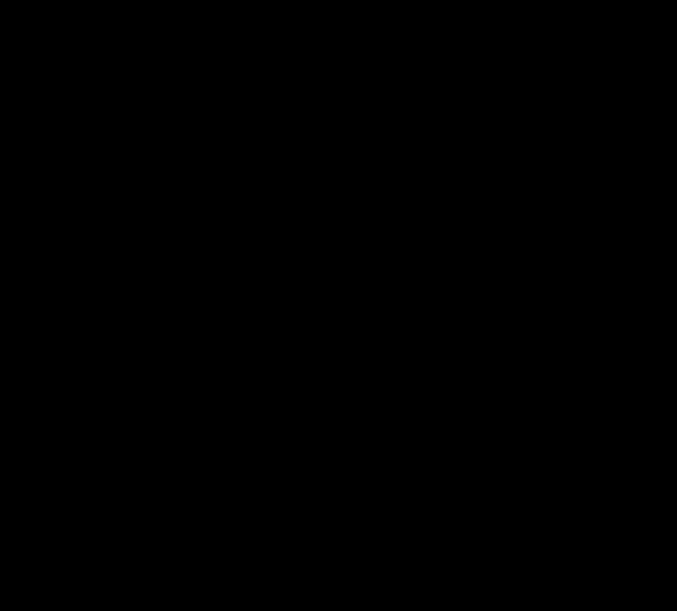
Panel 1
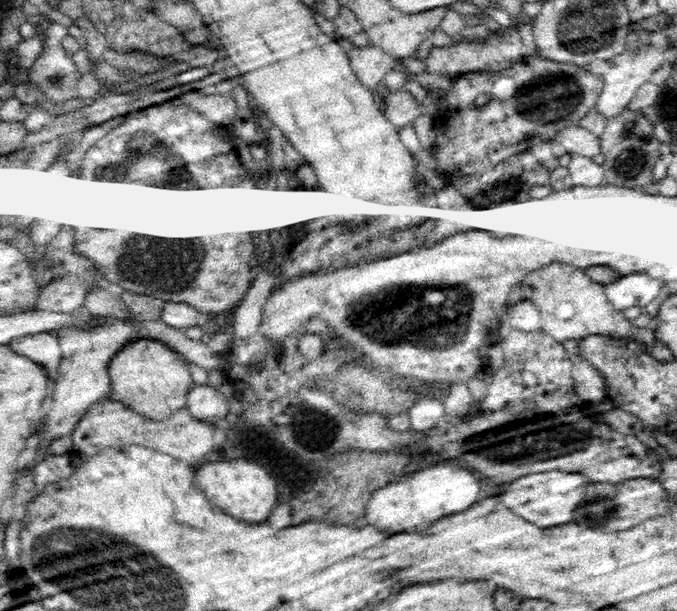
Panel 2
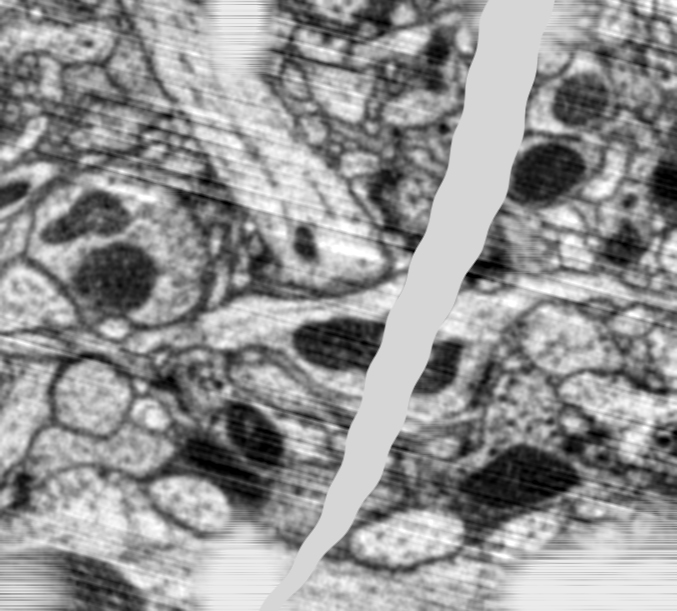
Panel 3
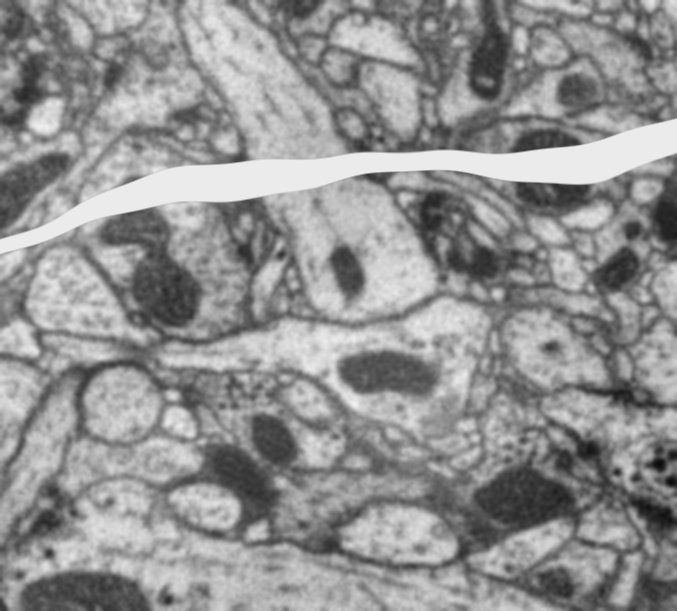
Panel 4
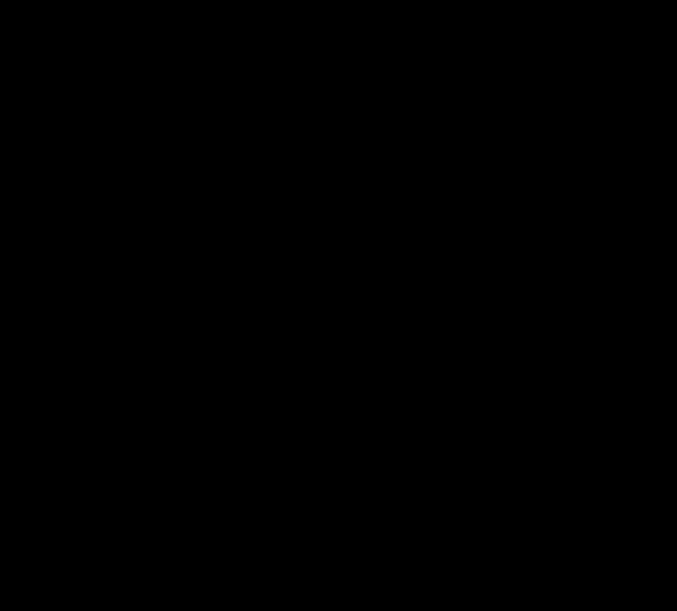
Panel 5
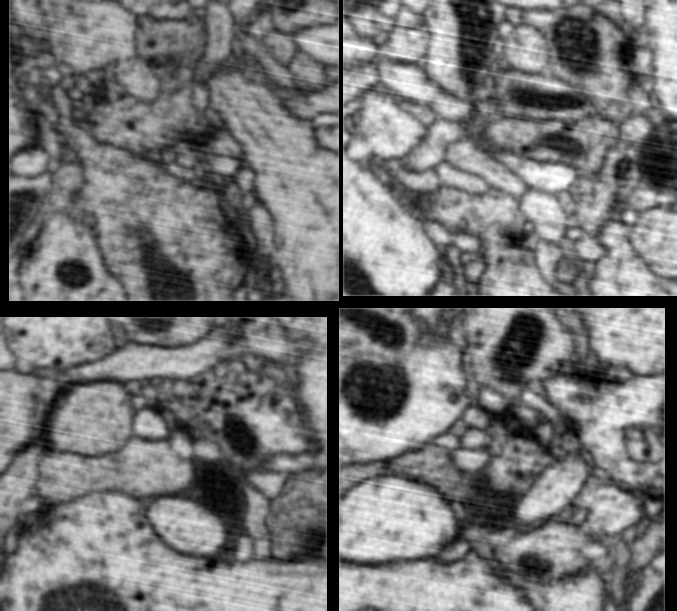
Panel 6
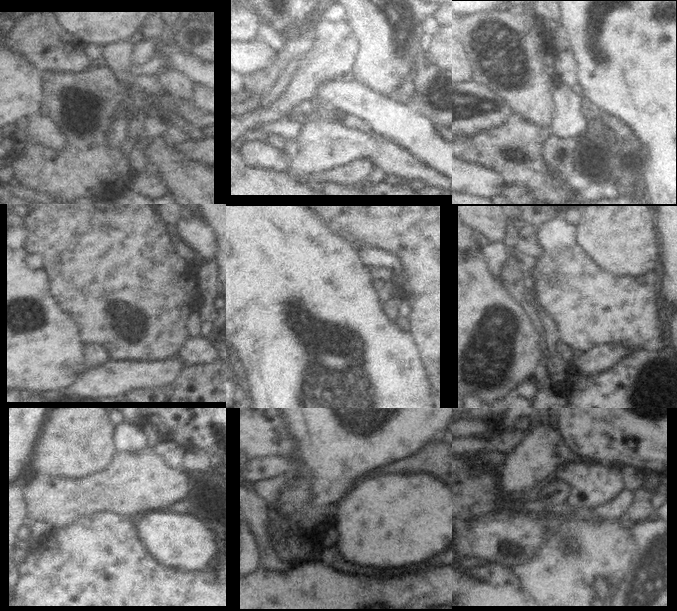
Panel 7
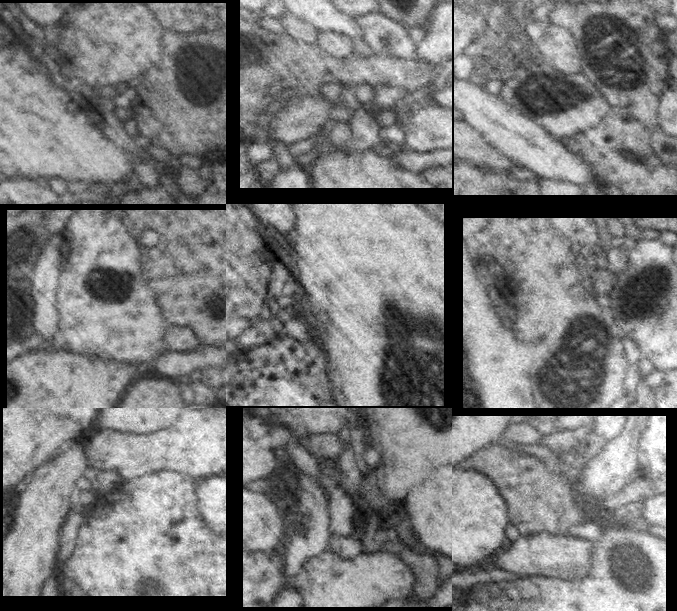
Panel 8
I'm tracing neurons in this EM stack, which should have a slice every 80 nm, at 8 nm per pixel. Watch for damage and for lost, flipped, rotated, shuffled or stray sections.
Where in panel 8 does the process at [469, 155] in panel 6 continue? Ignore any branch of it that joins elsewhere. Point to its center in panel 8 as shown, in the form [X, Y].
[434, 127]

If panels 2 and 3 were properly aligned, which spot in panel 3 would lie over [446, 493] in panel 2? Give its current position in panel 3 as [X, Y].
[430, 538]

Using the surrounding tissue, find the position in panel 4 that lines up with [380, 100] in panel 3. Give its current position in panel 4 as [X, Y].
[430, 96]

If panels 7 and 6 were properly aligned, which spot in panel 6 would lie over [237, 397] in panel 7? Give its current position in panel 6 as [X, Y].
[277, 387]

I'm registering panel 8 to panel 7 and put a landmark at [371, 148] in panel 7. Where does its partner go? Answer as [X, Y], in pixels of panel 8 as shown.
[468, 140]

